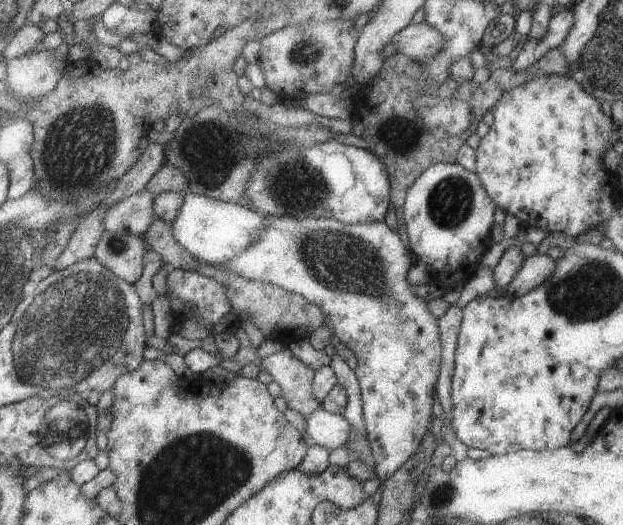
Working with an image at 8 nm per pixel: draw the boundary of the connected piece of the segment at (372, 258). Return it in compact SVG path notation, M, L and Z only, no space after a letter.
M265 215L266 222L258 231L256 240L247 248L244 248L225 262L213 263L214 267L225 272L234 273L241 278L266 282L283 290L294 292L301 295L307 302L316 304L322 311L323 324L330 328L333 337L354 354L357 367L354 369L354 374L358 382L360 399L362 404L362 417L366 430L366 437L369 443L369 448L372 452L374 461L374 469L376 477L382 481L384 478L391 476L407 459L411 456L419 446L422 436L429 429L429 419L432 417L431 395L436 386L438 372L440 369L440 342L438 339L438 326L436 320L430 315L427 310L427 302L416 297L411 290L411 284L406 281L406 274L413 261L407 257L407 249L403 247L401 239L397 231L393 232L384 221L367 222L360 224L343 224L339 221L328 218L295 218L289 215L271 216Z

